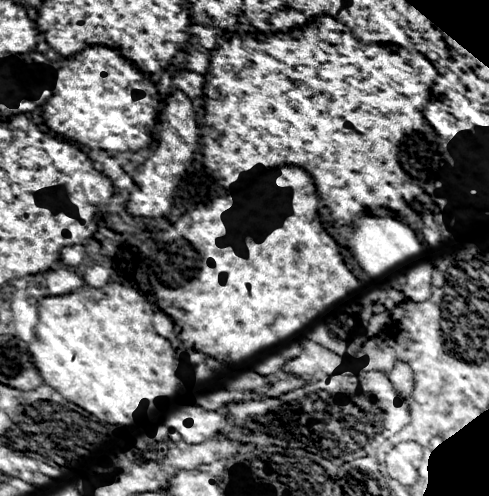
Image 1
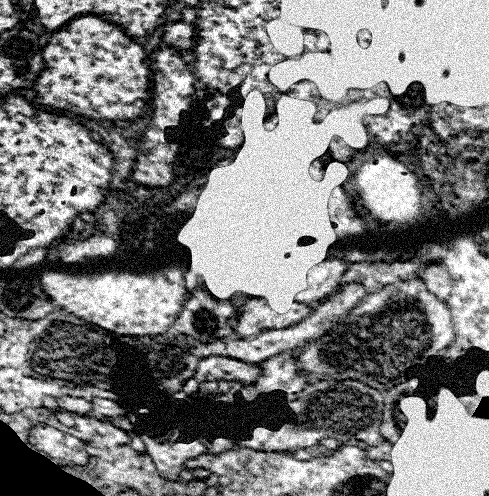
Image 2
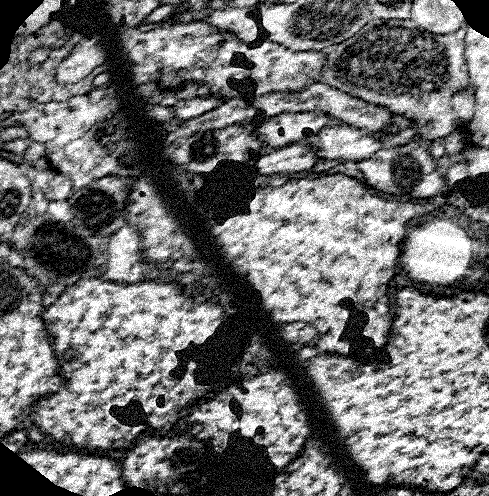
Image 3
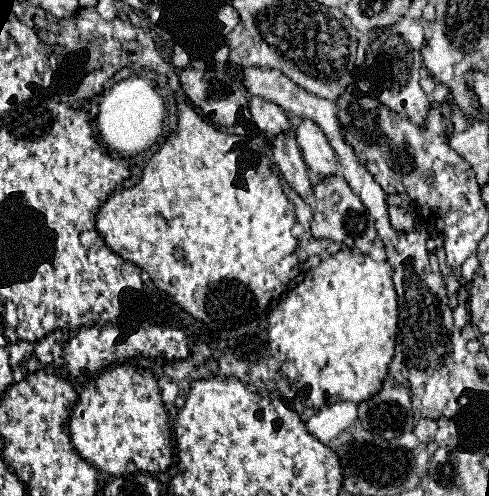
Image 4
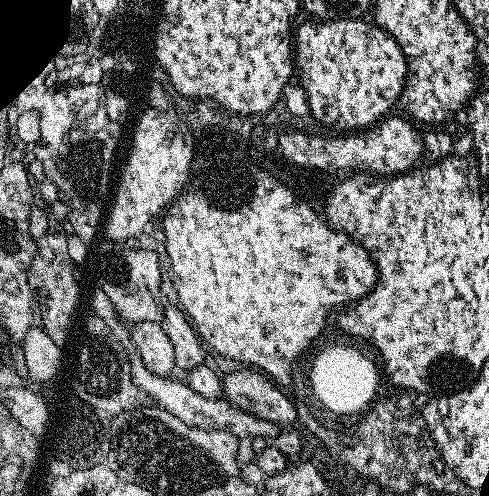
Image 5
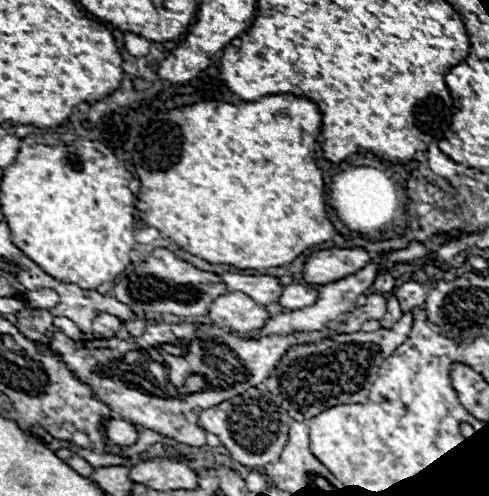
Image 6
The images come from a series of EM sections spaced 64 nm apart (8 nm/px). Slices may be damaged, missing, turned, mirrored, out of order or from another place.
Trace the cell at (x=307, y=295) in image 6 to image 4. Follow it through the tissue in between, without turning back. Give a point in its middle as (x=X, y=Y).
(x=270, y=118)

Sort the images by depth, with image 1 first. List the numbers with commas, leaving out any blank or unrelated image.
1, 2, 3, 4, 5, 6

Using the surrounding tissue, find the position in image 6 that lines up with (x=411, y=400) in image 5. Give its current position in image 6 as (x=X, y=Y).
(x=428, y=159)

